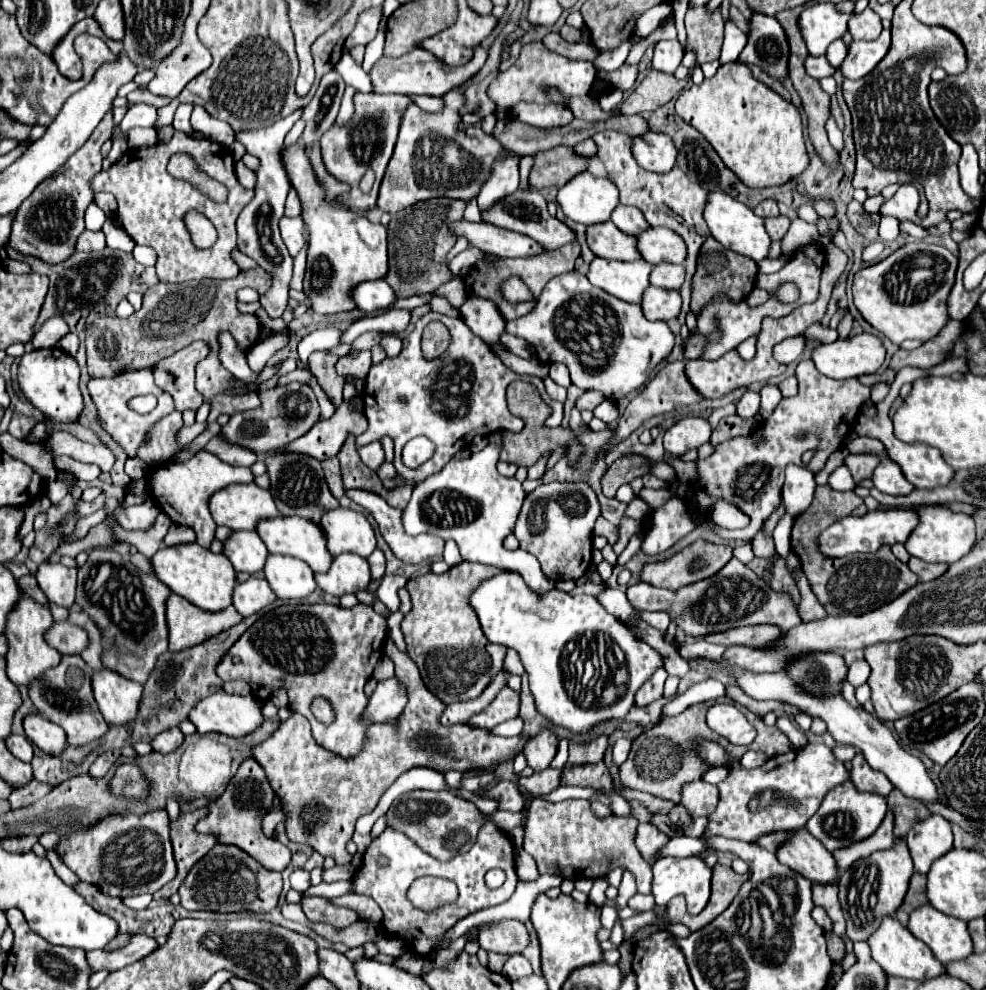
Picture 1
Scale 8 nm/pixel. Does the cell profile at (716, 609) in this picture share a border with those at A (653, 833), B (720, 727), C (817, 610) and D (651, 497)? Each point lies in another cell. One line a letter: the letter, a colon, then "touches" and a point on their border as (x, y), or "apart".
A: apart
B: apart
C: touches (800, 616)
D: apart

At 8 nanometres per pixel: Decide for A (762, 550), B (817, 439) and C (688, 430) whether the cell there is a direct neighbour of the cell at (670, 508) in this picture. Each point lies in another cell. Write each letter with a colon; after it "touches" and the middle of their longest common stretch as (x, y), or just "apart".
A: apart
B: touches (686, 513)
C: apart

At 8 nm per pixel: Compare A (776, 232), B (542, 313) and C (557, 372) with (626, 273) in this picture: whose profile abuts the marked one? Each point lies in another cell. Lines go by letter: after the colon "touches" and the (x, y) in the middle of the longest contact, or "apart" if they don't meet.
A: apart
B: touches (609, 292)
C: apart

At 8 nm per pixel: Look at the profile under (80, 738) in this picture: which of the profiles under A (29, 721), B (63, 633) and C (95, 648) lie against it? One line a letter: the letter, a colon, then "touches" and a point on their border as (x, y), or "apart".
A: touches (55, 724)
B: touches (70, 654)
C: touches (85, 662)

